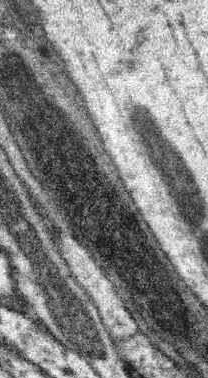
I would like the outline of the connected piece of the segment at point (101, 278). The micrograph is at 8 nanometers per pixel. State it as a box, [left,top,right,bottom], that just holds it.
[69,266,139,340]

